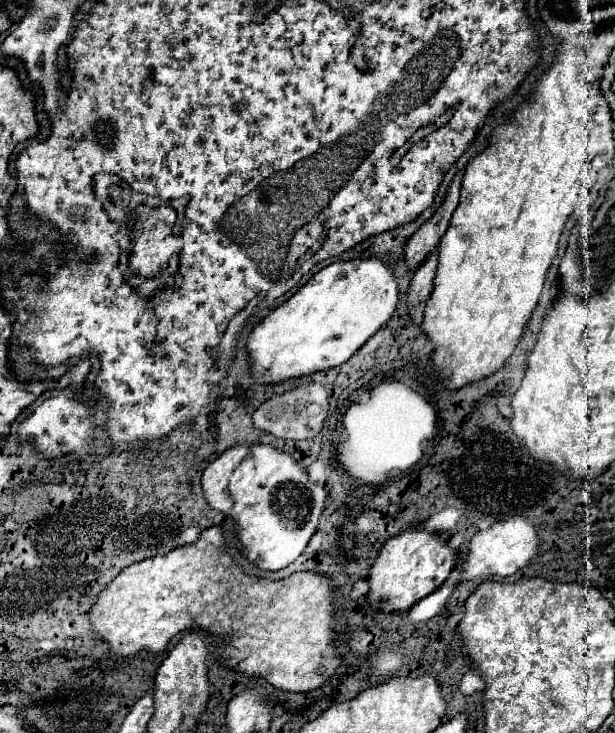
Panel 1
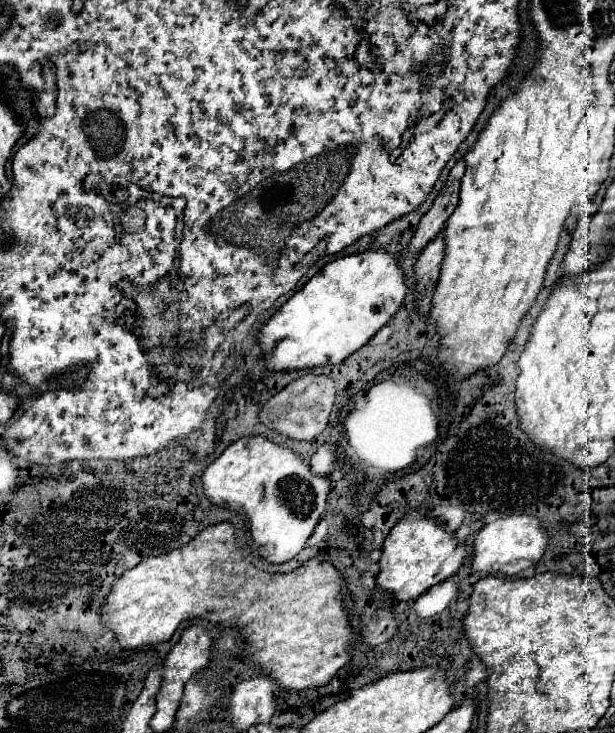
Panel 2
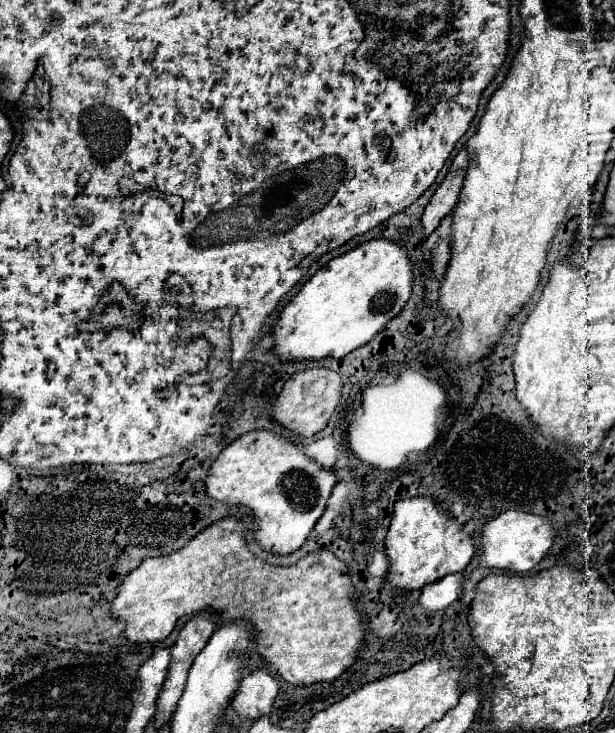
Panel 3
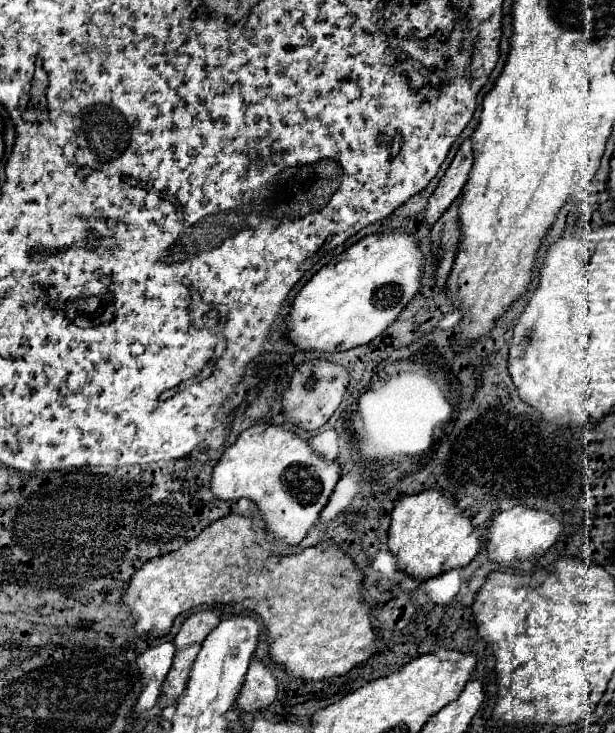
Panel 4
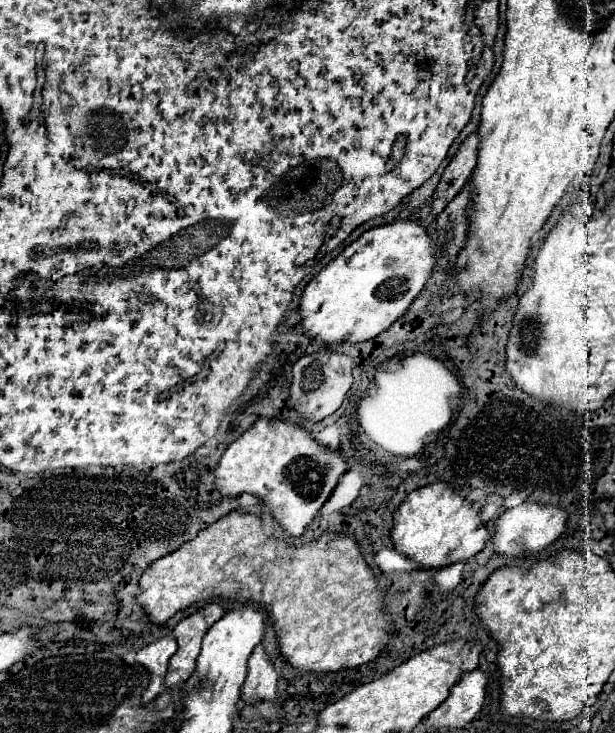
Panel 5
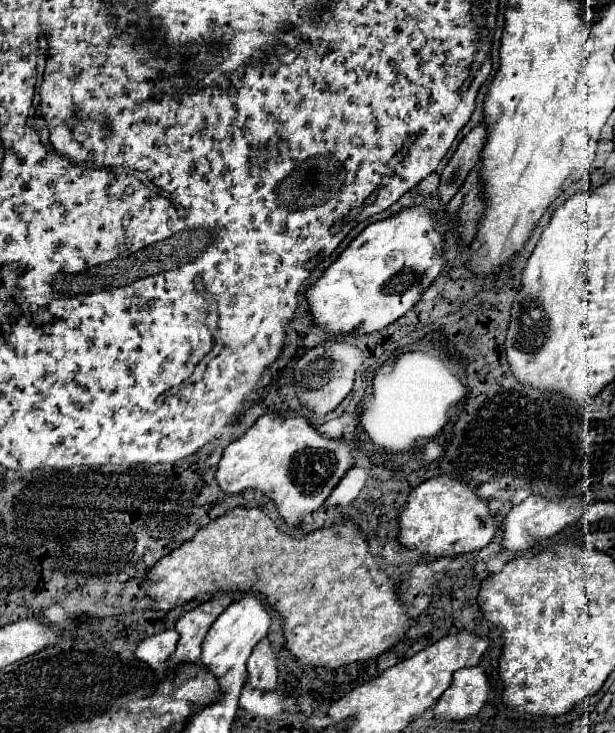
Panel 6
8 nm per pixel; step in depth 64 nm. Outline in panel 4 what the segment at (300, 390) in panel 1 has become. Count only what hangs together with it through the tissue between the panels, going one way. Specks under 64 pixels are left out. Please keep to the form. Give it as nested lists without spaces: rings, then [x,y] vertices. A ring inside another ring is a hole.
[[[314,360],[302,364],[294,370],[290,384],[282,396],[282,414],[286,420],[306,432],[314,432],[328,422],[342,402],[342,396],[348,386],[348,372],[340,364],[330,364],[328,360]]]

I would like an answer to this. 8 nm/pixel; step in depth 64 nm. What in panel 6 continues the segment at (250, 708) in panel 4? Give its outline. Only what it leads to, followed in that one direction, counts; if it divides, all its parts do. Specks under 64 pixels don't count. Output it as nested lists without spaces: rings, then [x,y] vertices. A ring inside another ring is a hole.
[[[264,638],[256,648],[252,650],[252,656],[248,658],[248,686],[270,692],[276,688],[278,670],[276,670],[276,656],[270,646],[270,640]]]

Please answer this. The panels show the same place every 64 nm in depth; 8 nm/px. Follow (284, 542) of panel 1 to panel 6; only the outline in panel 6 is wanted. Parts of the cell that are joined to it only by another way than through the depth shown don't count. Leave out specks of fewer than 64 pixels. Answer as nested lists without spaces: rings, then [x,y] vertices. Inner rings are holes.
[[[270,412],[260,416],[240,440],[226,446],[218,462],[216,482],[226,494],[260,490],[274,502],[288,526],[300,526],[306,514],[312,514],[324,504],[350,468],[352,454],[344,440],[330,440],[318,434],[318,430],[312,428],[306,418],[296,416],[296,412],[290,416]]]

